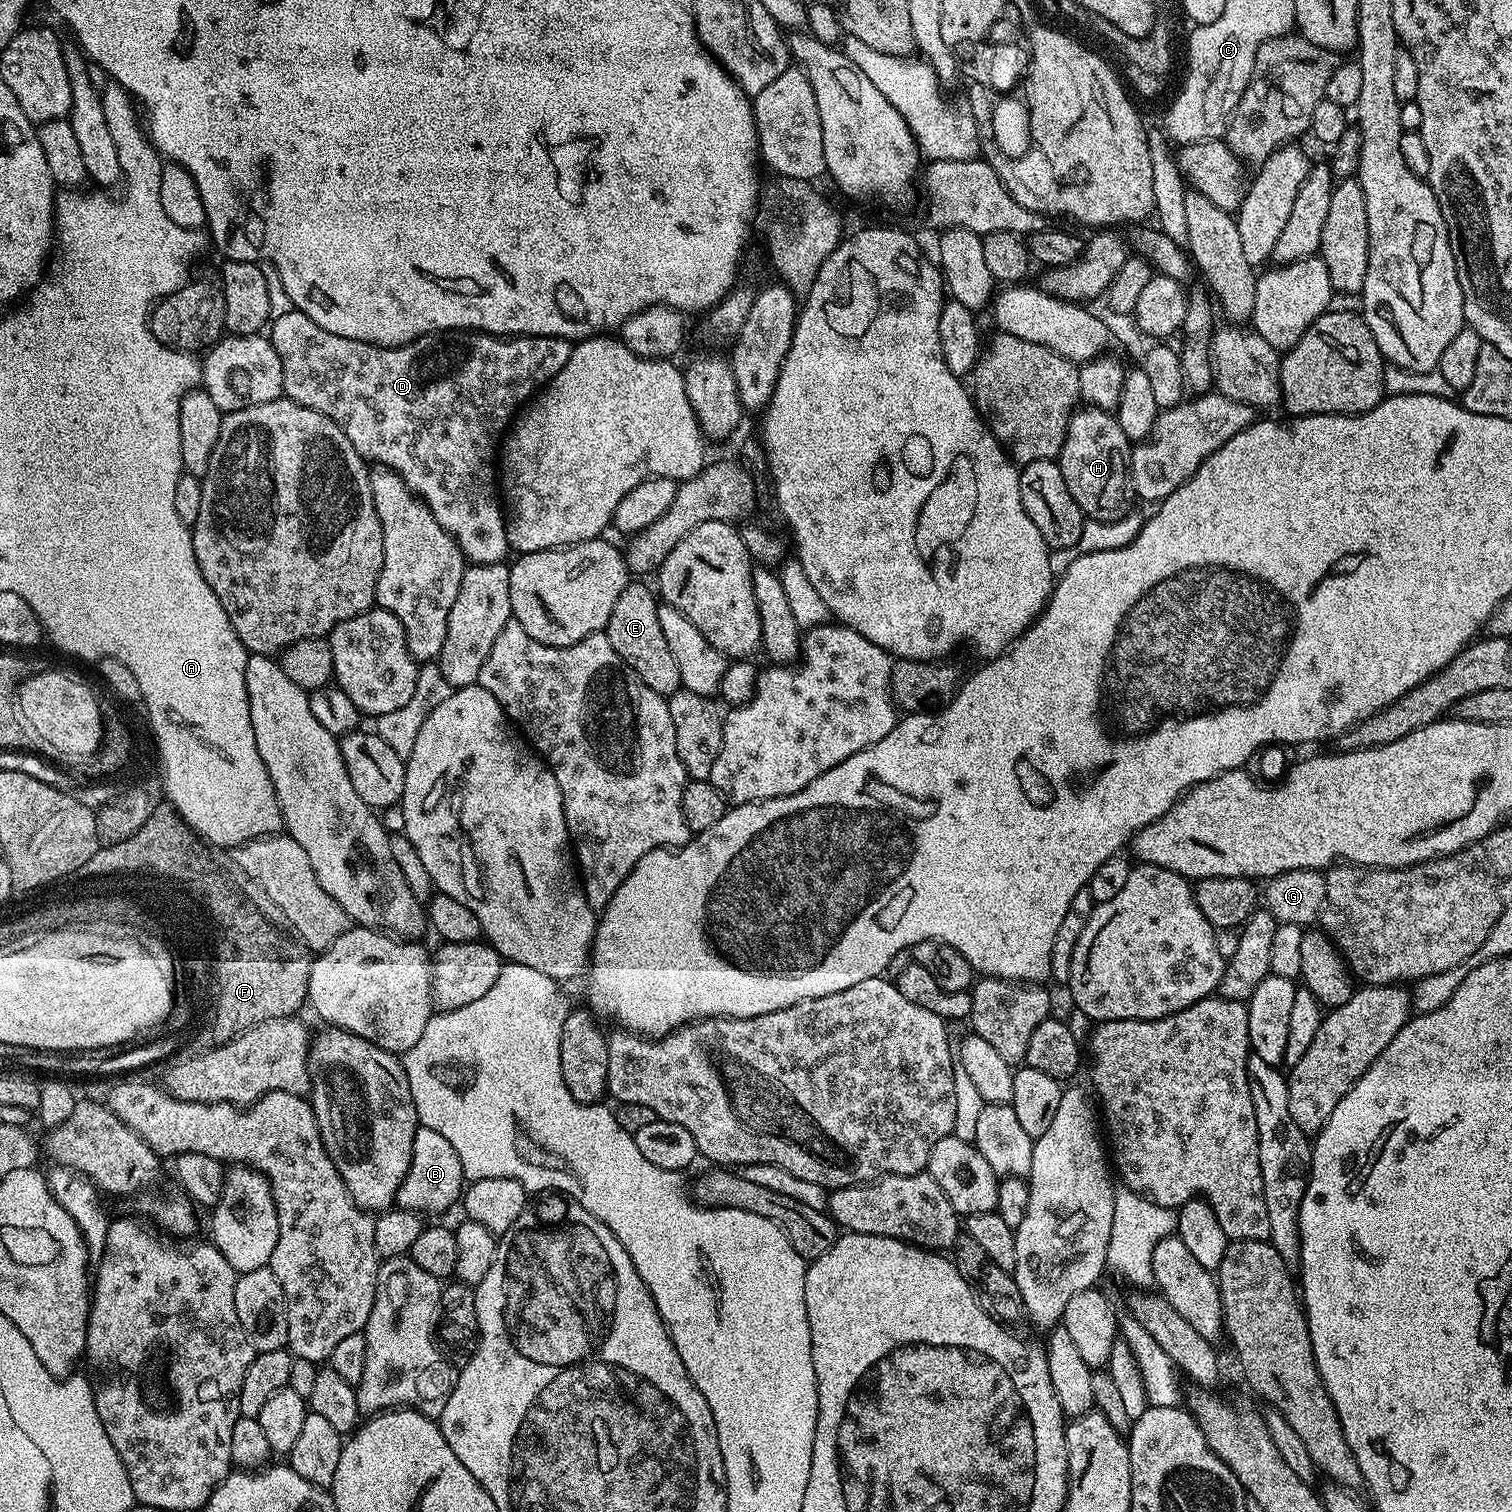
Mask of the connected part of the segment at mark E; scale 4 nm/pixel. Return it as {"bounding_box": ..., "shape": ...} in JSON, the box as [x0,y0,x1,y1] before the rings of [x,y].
{"bounding_box":[606,582,681,697],"shape":[[[629,582],[618,594],[618,602],[614,602],[614,610],[610,614],[610,622],[606,634],[610,638],[610,646],[627,664],[662,697],[669,697],[673,692],[681,691],[678,662],[674,662],[674,654],[670,654],[670,646],[666,646],[666,638],[662,635],[662,625],[658,623],[658,596],[644,585],[644,582]]]}

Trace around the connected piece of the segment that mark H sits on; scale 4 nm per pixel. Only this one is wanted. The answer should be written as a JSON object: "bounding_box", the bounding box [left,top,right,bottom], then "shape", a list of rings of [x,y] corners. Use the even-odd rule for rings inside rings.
{"bounding_box":[1058,406,1133,520],"shape":[[[1091,406],[1082,408],[1072,413],[1068,433],[1058,457],[1062,478],[1066,478],[1066,490],[1070,490],[1074,502],[1078,502],[1088,520],[1117,520],[1124,515],[1124,503],[1127,502],[1128,496],[1130,497],[1130,461],[1133,445],[1126,438],[1126,434],[1122,434],[1122,426],[1118,426],[1113,413],[1103,412],[1102,409]]]}

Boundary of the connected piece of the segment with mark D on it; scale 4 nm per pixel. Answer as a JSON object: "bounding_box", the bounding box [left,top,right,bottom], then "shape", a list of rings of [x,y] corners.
{"bounding_box":[270,310,574,565],"shape":[[[295,310],[276,316],[271,321],[270,339],[282,362],[284,396],[287,399],[298,402],[310,410],[318,410],[318,414],[326,414],[326,418],[334,421],[346,434],[346,438],[350,438],[354,450],[358,450],[358,454],[364,457],[365,461],[397,472],[402,482],[406,482],[408,489],[428,505],[430,514],[434,514],[434,518],[438,518],[443,528],[456,539],[456,545],[462,550],[464,559],[469,565],[505,563],[504,555],[509,555],[510,549],[506,538],[502,500],[498,495],[498,453],[501,451],[506,429],[511,425],[518,409],[527,405],[533,399],[534,394],[547,386],[558,374],[558,370],[562,370],[562,366],[566,366],[566,358],[570,358],[574,347],[573,341],[557,336],[509,336],[505,338],[492,336],[489,332],[453,330],[438,332],[430,336],[418,336],[413,343],[403,344],[400,348],[381,348],[379,344],[367,344],[354,338],[338,338],[338,334],[330,334],[330,330],[322,330],[318,322],[314,322],[306,314]]]}

